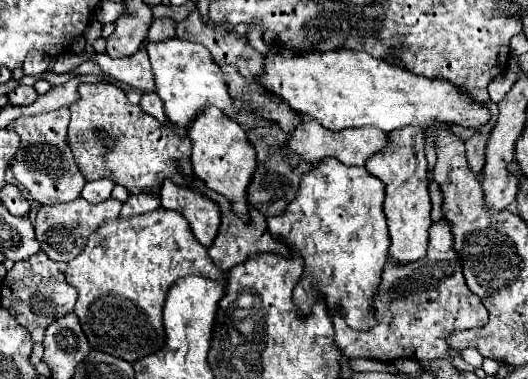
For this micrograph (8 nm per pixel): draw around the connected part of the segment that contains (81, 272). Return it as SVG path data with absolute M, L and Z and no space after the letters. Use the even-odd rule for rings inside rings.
M159 208L155 212L139 214L135 218L115 218L111 222L103 222L95 234L87 240L85 250L67 262L65 278L71 286L75 286L79 298L75 302L75 314L81 320L83 332L95 350L103 350L107 354L115 354L127 362L135 362L165 344L165 330L163 330L163 300L169 286L183 276L207 276L219 278L223 272L211 262L207 248L193 238L189 222L177 214L175 210Z

